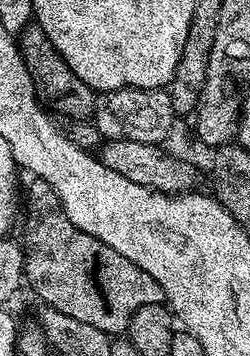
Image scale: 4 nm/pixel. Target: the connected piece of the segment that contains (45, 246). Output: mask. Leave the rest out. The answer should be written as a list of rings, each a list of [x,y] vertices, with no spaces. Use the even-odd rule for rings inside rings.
[[[41,178],[29,182],[26,204],[24,200],[26,229],[20,235],[26,258],[24,280],[45,307],[60,310],[60,314],[68,314],[76,322],[88,322],[88,326],[96,326],[101,332],[115,334],[129,329],[132,314],[142,306],[163,303],[162,291],[152,274],[140,270],[124,254],[116,254],[112,246],[72,226],[56,190],[48,182]]]

